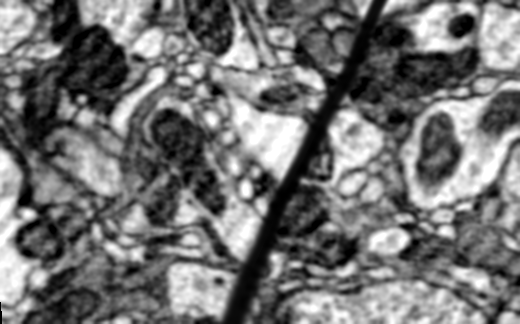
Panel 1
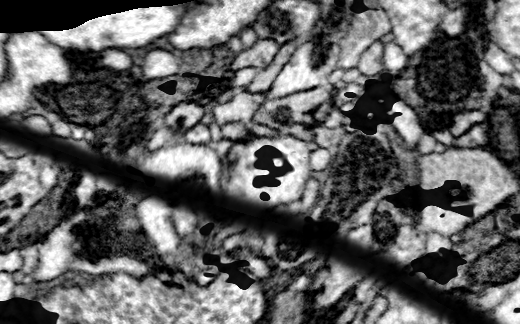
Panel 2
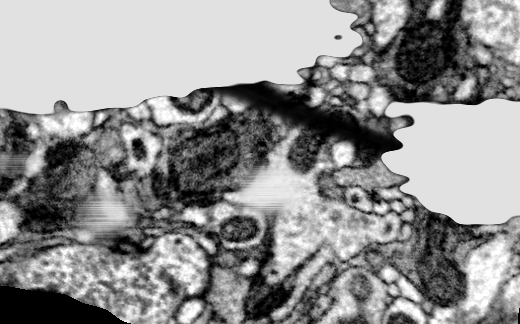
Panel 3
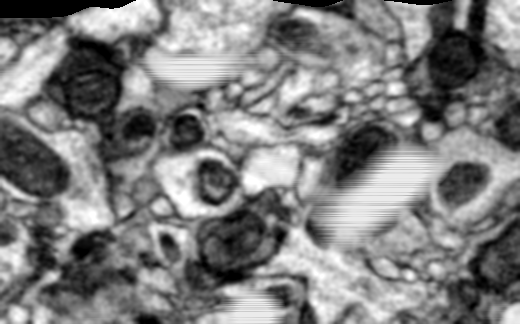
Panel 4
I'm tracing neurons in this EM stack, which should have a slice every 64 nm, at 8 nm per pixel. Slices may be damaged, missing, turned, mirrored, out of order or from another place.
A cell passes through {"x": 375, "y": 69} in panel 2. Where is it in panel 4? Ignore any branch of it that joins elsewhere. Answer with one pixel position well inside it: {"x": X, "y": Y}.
{"x": 393, "y": 56}

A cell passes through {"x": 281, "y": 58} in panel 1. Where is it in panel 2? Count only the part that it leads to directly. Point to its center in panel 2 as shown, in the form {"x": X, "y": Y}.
{"x": 243, "y": 78}

